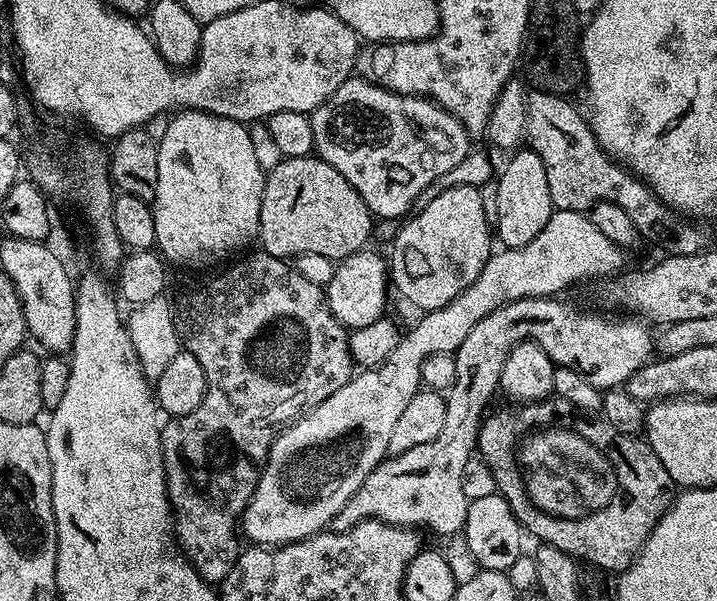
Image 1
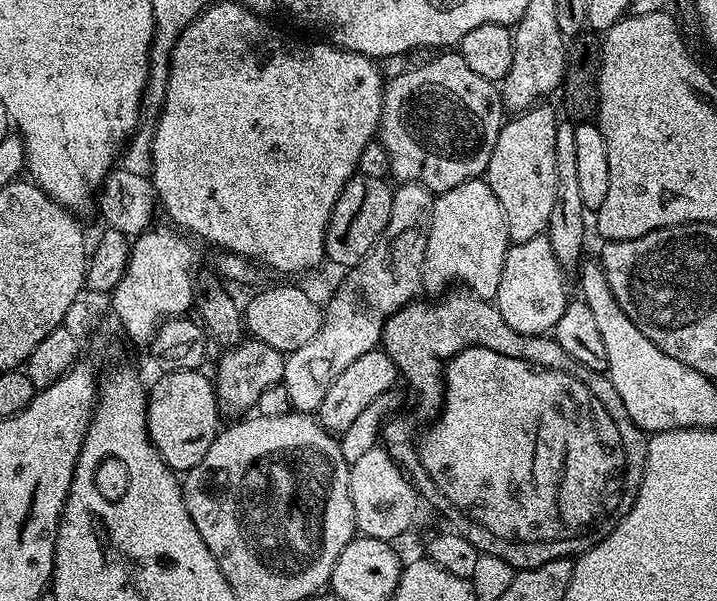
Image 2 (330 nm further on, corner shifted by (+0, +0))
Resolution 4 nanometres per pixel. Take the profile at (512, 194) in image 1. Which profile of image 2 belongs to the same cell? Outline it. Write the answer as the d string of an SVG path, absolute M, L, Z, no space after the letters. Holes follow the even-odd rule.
M541 102L505 119L498 142L494 142L486 179L490 190L494 190L494 198L498 198L498 206L502 206L512 244L530 242L530 238L547 233L550 214L554 210L554 194L558 191L558 174L554 170L557 123L555 110L548 102Z

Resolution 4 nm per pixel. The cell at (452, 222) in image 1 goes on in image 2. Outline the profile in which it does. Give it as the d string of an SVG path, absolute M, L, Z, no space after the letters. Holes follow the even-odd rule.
M487 179L467 180L439 193L432 206L432 221L428 227L423 291L440 294L452 286L447 284L457 280L460 283L457 285L463 286L473 296L491 301L498 294L498 282L502 282L502 266L509 247L506 218Z

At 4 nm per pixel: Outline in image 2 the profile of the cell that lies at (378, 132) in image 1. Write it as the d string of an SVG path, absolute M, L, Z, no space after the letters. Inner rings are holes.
M444 50L437 56L440 56L437 60L432 60L429 64L420 64L417 68L408 68L405 72L398 73L393 80L389 79L385 83L382 114L380 115L380 130L378 133L380 144L386 148L392 159L391 175L393 177L397 176L397 181L400 182L411 182L426 186L434 194L450 190L467 180L483 177L487 173L490 154L494 154L494 142L498 142L500 128L504 125L506 119L506 109L504 101L500 99L500 89L493 81L482 78L482 74L474 74L474 70L470 70L470 66L466 66L466 62L460 56L459 51Z

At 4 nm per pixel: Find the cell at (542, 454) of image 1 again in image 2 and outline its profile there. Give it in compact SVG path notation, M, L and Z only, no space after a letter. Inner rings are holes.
M452 290L447 294L441 295L433 304L420 304L421 302L413 302L405 304L404 307L399 308L393 312L387 320L382 324L382 348L388 353L388 356L394 363L396 363L396 371L410 387L416 391L416 405L412 408L412 413L403 420L402 415L396 414L391 417L383 425L382 428L382 444L387 448L390 455L396 459L397 464L404 469L409 480L416 485L416 491L428 504L433 504L446 519L449 520L451 527L460 535L465 536L474 547L481 553L486 555L497 555L516 570L523 570L526 568L537 568L542 566L542 562L550 562L559 556L567 556L569 558L579 557L581 552L588 551L589 548L594 547L598 542L602 542L602 538L606 538L614 530L614 526L618 526L618 522L622 522L624 515L630 510L630 506L634 506L636 495L640 489L640 483L644 477L644 463L648 457L648 440L644 429L639 428L634 422L634 418L630 418L630 414L626 414L626 406L622 406L622 398L618 398L618 390L614 390L612 381L608 379L607 375L602 372L595 372L586 366L582 366L582 362L574 362L574 358L570 358L570 354L566 354L566 350L562 350L562 346L558 346L558 342L551 335L545 334L542 336L527 336L518 330L514 330L510 326L506 326L506 318L502 318L502 314L496 309L495 303L483 300L480 296L473 296L467 290Z

